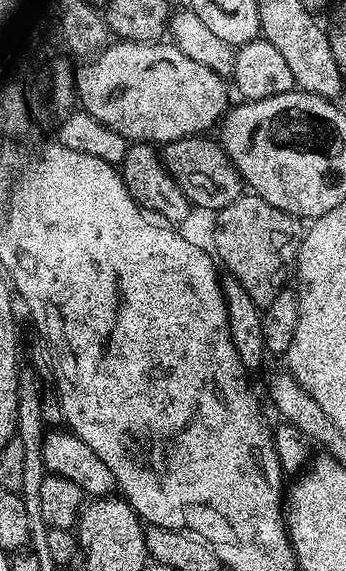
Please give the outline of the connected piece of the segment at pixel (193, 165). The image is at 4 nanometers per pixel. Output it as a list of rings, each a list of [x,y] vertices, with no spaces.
[[[207,135],[186,137],[180,141],[170,141],[161,149],[167,174],[177,183],[177,187],[181,187],[181,191],[196,210],[224,209],[245,193],[245,182],[237,167],[229,159],[222,144],[218,140],[210,141],[211,139]]]

